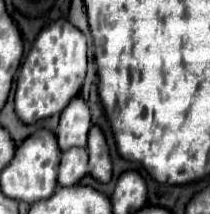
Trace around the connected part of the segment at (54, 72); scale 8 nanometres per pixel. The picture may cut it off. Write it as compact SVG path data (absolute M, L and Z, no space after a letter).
M58 19L44 27L36 37L26 61L20 67L16 81L16 115L24 123L36 123L38 119L58 115L72 97L78 95L86 77L86 39L80 29L70 21Z

